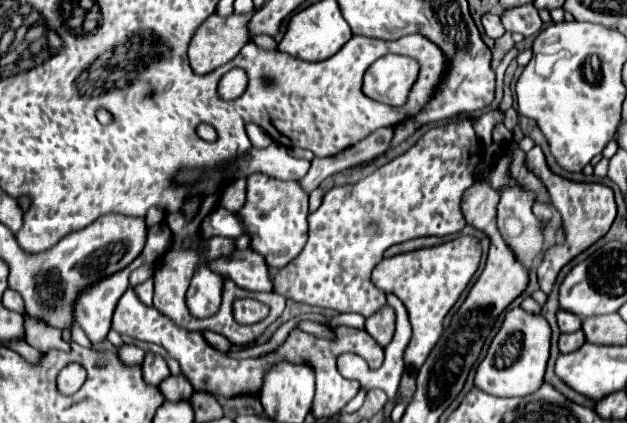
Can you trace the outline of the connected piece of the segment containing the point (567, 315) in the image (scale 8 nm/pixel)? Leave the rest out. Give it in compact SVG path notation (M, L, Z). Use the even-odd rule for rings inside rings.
M557 312L557 324L561 332L577 332L581 328L581 318L571 312Z

